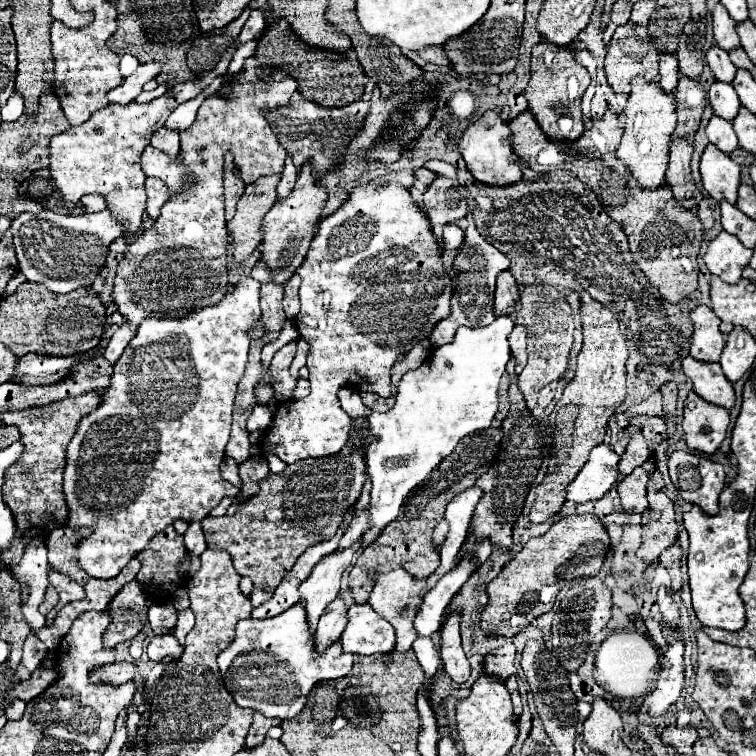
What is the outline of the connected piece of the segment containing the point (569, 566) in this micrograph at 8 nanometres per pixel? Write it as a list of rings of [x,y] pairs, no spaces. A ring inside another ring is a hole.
[[[573,515],[557,521],[545,535],[531,539],[487,585],[489,601],[481,613],[485,635],[513,637],[533,619],[553,609],[555,597],[565,581],[595,577],[609,551],[609,535],[595,515]]]

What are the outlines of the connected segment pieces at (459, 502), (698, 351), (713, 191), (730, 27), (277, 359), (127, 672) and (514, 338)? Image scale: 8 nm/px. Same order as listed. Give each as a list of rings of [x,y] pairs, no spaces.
[[[473,485],[469,489],[465,489],[463,493],[459,493],[457,497],[451,499],[451,503],[447,505],[445,511],[445,519],[449,521],[451,529],[449,535],[441,547],[441,565],[435,573],[431,573],[427,577],[427,589],[431,589],[447,571],[451,571],[459,559],[459,551],[467,541],[467,533],[469,533],[469,523],[475,511],[475,505],[479,503],[483,495],[483,489]]]
[[[705,305],[691,311],[695,325],[689,355],[703,363],[717,363],[725,347],[725,335],[719,331],[719,317]]]
[[[707,145],[701,157],[701,177],[703,187],[715,201],[725,199],[731,205],[737,203],[737,189],[741,185],[739,165],[729,155],[723,155],[717,147]]]
[[[717,3],[715,11],[713,11],[713,35],[715,35],[715,43],[719,47],[723,47],[725,51],[733,51],[739,47],[735,23],[731,23],[727,9],[721,3]]]
[[[289,343],[283,349],[279,349],[271,361],[271,385],[279,402],[290,400],[290,395],[297,385],[297,379],[289,373],[289,365],[295,357],[297,345]]]
[[[115,661],[115,663],[107,663],[101,667],[95,667],[91,671],[91,683],[109,683],[113,687],[119,687],[127,681],[133,681],[137,675],[137,665],[135,663],[127,663],[127,661]]]
[[[515,325],[513,333],[509,335],[509,345],[511,345],[511,353],[513,353],[515,363],[517,363],[515,371],[519,375],[527,365],[527,331],[525,331],[525,327]]]

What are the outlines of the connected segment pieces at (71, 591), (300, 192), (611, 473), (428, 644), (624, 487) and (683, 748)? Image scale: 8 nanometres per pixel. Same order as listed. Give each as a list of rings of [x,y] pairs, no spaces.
[[[47,567],[47,571],[49,571],[49,581],[51,581],[51,585],[53,585],[53,587],[57,589],[57,593],[59,593],[59,603],[57,603],[57,607],[55,607],[51,613],[47,613],[47,623],[51,623],[53,617],[55,617],[55,613],[57,613],[61,607],[65,607],[67,603],[71,603],[71,601],[75,601],[75,599],[83,599],[85,591],[83,591],[83,587],[81,587],[77,581],[73,581],[71,577],[67,577],[67,575],[63,575],[63,573],[57,573],[57,571],[53,571],[51,567]]]
[[[303,163],[301,173],[297,177],[297,183],[289,197],[279,199],[275,207],[265,215],[263,219],[263,241],[261,241],[261,259],[271,265],[275,281],[277,283],[287,283],[291,275],[297,271],[301,261],[307,255],[309,243],[315,235],[315,227],[321,221],[319,217],[323,215],[323,207],[327,203],[327,189],[321,187],[319,179],[313,177],[313,167],[311,163]]]
[[[601,443],[589,453],[589,461],[567,487],[569,503],[585,503],[593,499],[601,499],[613,483],[619,479],[619,455],[611,449],[611,445]]]
[[[417,637],[413,643],[413,651],[425,671],[425,679],[433,679],[441,671],[441,659],[437,645],[433,643],[431,637]]]
[[[637,467],[619,485],[617,493],[625,513],[643,513],[647,509],[647,471]]]
[[[669,725],[661,731],[661,739],[667,745],[673,745],[677,749],[677,753],[683,755],[691,755],[691,747],[697,739],[697,729],[687,725],[687,727],[677,727],[677,725]]]

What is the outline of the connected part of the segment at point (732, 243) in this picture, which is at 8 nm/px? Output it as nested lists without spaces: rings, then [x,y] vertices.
[[[721,231],[707,247],[703,261],[707,269],[725,283],[737,283],[743,269],[749,265],[753,251],[747,249],[737,237]]]

